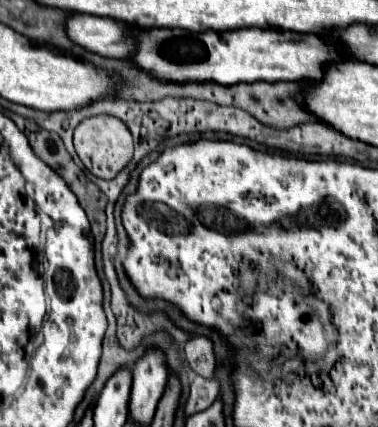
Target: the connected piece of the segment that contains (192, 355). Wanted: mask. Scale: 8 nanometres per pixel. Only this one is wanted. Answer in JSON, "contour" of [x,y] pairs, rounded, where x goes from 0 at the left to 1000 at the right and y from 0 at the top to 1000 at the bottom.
{"contour":[[[513,789],[492,803],[492,841],[524,878],[561,888],[561,878],[566,878],[566,817],[545,789]]]}

